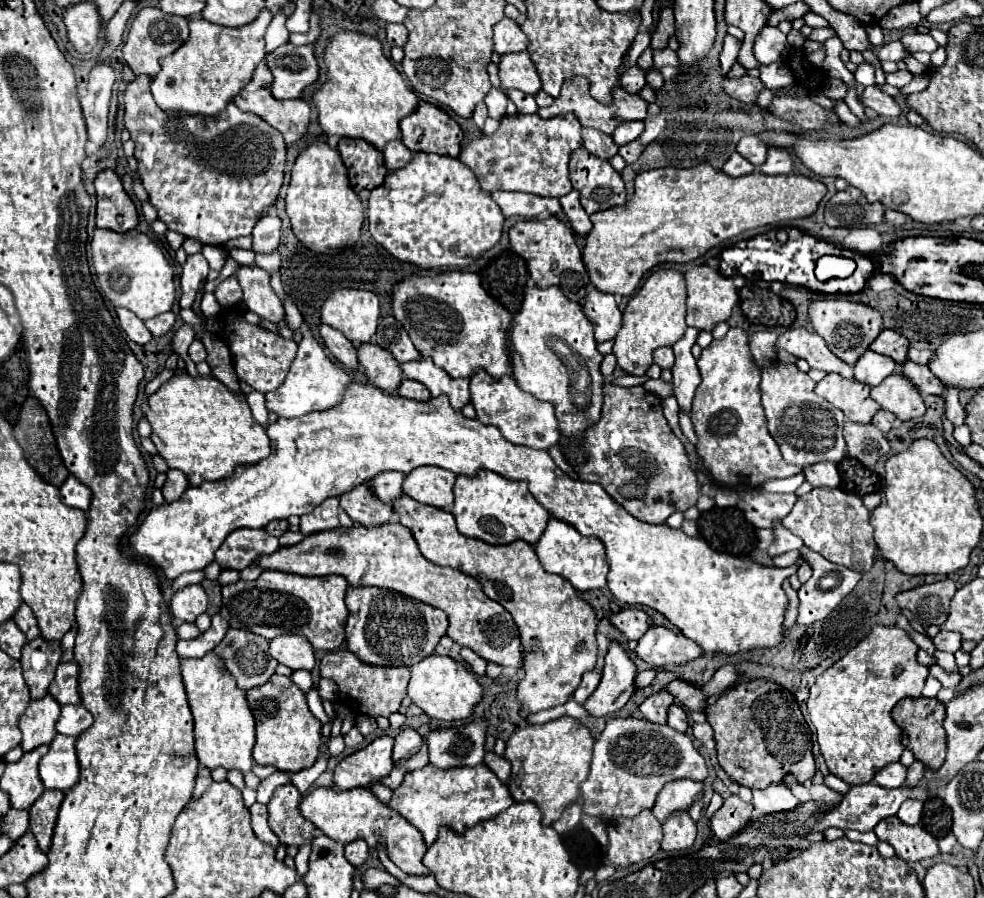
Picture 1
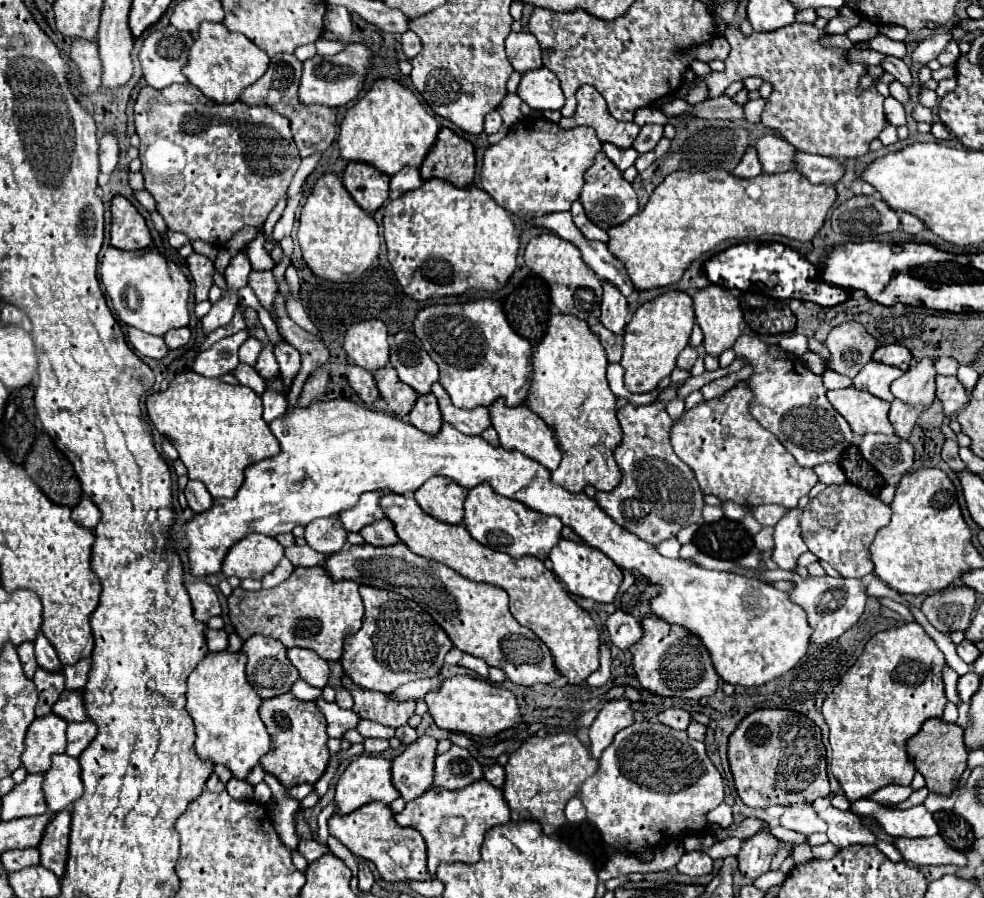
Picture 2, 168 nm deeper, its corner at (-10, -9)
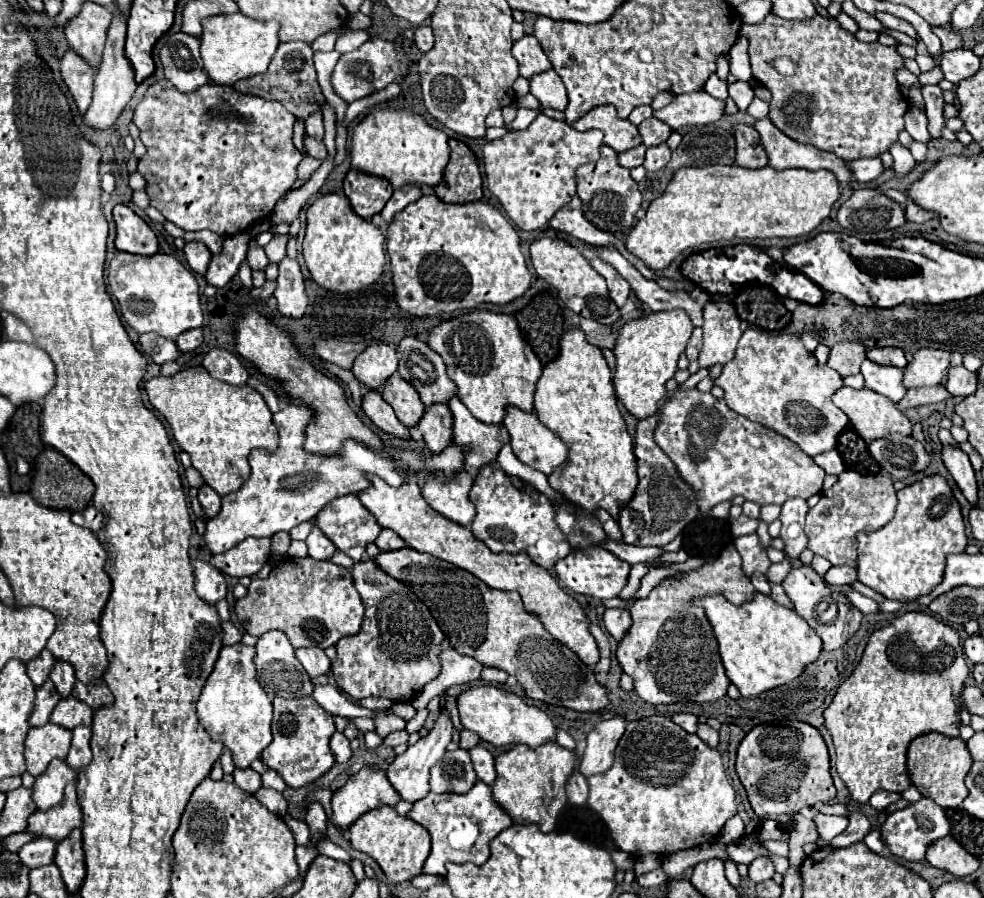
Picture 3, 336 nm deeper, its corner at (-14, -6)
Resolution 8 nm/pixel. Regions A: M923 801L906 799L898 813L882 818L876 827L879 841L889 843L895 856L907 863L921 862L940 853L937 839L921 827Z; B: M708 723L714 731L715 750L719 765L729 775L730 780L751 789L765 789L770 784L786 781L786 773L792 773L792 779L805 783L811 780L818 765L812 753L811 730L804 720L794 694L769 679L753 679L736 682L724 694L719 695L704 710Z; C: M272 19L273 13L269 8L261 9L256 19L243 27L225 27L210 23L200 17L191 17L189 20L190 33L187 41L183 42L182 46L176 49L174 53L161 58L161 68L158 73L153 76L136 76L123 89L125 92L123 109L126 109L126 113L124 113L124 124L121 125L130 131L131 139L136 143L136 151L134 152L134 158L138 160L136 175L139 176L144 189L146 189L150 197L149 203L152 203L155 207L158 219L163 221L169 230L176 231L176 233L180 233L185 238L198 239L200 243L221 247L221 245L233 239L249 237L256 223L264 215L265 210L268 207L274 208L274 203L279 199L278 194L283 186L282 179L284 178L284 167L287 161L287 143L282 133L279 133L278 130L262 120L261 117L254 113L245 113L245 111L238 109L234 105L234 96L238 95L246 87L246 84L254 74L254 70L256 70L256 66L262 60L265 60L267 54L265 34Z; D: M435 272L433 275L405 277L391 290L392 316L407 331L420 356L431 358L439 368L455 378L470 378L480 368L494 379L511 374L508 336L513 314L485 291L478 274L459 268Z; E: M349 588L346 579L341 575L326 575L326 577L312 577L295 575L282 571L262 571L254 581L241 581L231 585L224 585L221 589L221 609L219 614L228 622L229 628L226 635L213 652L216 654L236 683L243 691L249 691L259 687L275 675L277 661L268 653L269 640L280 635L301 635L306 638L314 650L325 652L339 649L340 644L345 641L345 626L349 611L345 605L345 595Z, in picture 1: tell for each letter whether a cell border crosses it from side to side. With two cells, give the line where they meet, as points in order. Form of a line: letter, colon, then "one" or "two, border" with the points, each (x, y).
A: two, border (896, 815), (905, 824), (920, 824)
B: one
C: two, border (151, 76), (148, 84), (151, 97), (166, 111), (179, 109), (211, 115), (233, 102)
D: one
E: two, border (229, 628), (242, 628), (259, 634), (268, 640)

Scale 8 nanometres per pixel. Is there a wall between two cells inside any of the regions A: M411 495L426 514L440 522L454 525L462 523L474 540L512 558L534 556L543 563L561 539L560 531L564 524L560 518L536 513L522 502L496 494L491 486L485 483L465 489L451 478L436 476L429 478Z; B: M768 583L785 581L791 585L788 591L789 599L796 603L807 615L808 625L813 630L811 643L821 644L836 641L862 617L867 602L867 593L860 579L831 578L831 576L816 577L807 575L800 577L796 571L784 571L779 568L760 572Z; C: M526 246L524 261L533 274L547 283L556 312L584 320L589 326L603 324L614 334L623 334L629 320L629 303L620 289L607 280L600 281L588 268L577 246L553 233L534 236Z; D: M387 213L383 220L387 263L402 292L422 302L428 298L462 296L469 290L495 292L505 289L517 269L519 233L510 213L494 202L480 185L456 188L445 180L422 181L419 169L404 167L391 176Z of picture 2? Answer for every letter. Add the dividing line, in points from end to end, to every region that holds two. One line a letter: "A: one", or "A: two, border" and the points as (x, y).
A: two, border (467, 489), (462, 504), (462, 522)
B: one
C: two, border (602, 281), (600, 302), (600, 322)
D: two, border (423, 181), (416, 189), (389, 199)

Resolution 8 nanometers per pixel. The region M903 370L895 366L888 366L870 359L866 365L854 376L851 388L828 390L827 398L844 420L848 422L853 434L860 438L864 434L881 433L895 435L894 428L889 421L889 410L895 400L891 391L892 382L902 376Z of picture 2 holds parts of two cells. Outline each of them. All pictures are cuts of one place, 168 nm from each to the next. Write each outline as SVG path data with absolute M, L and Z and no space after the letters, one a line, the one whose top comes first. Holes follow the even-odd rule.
M870 359L854 376L853 386L857 390L870 392L870 394L892 403L895 400L891 391L892 382L895 382L902 374L903 370L895 366L888 366Z
M854 388L832 389L827 392L828 401L848 422L853 434L860 438L864 434L881 433L895 435L889 421L891 403Z

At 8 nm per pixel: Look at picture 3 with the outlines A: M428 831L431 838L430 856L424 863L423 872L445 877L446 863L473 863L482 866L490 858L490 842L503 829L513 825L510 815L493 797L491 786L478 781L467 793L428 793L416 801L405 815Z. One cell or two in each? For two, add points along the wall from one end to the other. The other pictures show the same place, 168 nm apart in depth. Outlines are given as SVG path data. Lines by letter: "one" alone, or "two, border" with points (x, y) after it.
A: one

